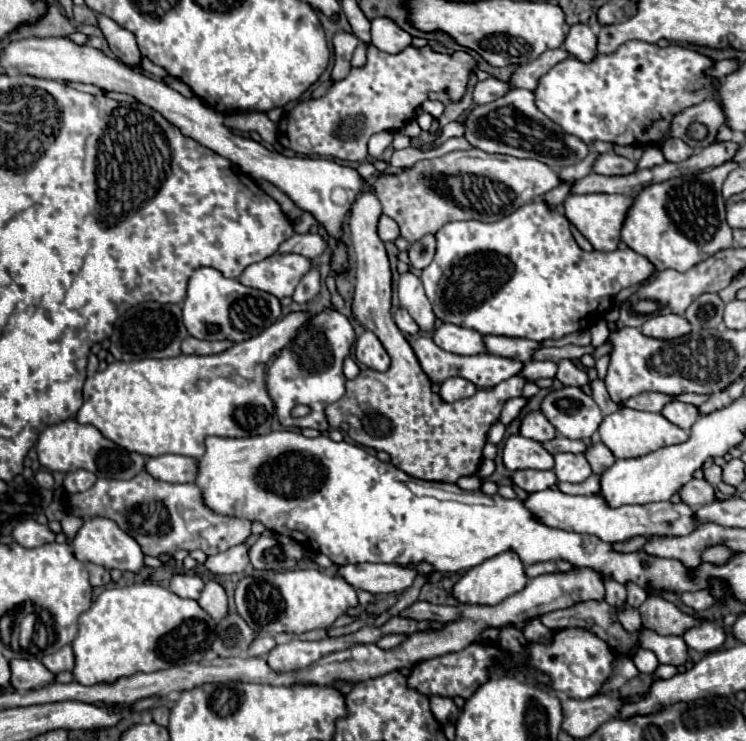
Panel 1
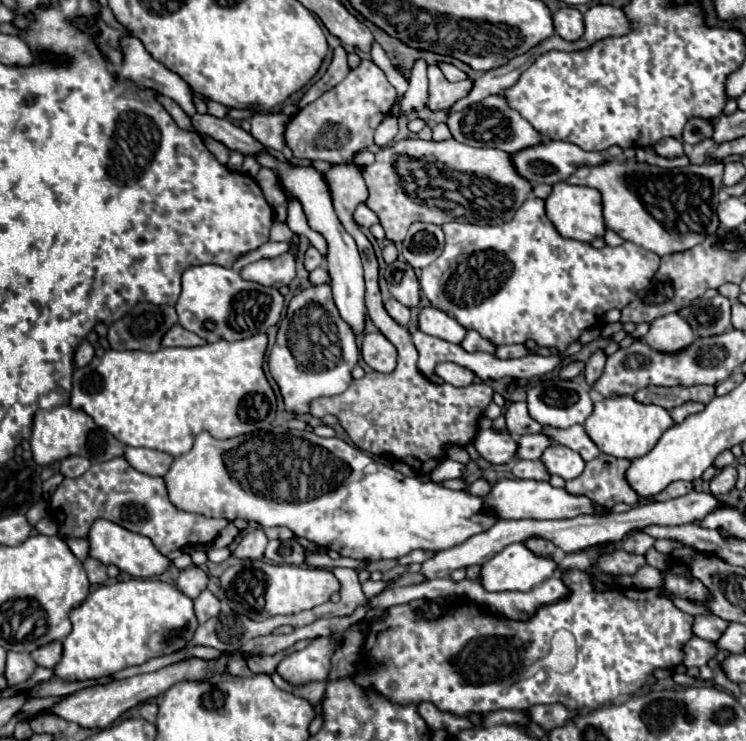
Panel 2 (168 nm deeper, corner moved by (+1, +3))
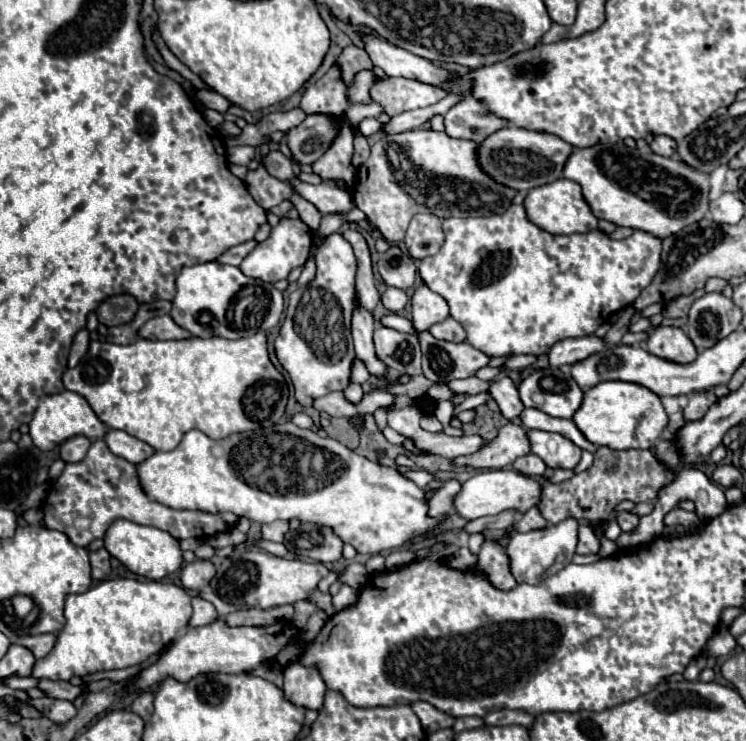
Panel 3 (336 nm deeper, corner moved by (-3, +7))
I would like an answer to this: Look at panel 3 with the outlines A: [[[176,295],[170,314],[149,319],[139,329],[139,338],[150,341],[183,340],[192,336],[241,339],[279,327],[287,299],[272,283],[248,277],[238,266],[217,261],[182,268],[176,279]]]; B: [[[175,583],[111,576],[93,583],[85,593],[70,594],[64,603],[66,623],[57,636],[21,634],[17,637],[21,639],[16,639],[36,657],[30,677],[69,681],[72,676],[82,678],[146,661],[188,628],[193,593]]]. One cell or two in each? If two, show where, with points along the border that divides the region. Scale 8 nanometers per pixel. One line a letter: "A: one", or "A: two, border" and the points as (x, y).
A: two, border (170, 314), (180, 325), (191, 336)
B: two, border (57, 636), (51, 651), (46, 656), (36, 659)

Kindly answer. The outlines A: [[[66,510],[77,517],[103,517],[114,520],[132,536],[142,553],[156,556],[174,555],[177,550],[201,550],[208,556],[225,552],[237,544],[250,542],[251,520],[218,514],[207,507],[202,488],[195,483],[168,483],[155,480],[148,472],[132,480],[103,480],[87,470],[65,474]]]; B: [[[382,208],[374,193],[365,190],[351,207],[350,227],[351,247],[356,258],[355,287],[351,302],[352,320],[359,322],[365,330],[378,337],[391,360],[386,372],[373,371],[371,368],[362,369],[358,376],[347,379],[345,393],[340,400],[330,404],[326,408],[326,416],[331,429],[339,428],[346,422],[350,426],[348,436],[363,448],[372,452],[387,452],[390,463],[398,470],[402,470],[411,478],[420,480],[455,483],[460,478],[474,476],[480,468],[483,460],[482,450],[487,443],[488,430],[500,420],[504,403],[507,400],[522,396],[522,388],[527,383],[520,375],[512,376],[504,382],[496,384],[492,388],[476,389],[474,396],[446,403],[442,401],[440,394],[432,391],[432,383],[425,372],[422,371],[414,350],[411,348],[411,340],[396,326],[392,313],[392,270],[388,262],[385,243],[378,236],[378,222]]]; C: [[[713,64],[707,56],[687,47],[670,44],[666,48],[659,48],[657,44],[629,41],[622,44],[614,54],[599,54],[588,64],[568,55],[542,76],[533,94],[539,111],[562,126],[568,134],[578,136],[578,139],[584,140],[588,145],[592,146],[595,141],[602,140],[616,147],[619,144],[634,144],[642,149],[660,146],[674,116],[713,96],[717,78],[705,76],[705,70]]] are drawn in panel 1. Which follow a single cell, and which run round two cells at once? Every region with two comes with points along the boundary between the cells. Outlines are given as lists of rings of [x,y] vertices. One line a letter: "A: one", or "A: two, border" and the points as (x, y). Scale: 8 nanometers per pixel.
A: two, border (97, 479), (84, 491), (66, 495)
B: one
C: one

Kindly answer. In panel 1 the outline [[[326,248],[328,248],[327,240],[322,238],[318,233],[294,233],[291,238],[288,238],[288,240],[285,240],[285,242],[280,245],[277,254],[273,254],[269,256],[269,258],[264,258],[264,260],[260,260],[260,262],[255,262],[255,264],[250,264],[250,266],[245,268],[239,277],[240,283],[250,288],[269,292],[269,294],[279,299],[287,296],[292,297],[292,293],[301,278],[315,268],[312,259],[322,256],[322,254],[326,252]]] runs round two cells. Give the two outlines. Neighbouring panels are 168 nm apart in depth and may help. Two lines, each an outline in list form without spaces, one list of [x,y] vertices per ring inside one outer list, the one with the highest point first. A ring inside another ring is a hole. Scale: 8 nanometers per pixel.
[[[318,233],[297,234],[285,240],[280,245],[278,253],[295,253],[307,256],[310,259],[318,258],[326,252],[328,242]]]
[[[277,253],[260,262],[250,264],[242,271],[240,283],[269,292],[281,299],[292,297],[301,278],[315,268],[312,259],[302,254]]]

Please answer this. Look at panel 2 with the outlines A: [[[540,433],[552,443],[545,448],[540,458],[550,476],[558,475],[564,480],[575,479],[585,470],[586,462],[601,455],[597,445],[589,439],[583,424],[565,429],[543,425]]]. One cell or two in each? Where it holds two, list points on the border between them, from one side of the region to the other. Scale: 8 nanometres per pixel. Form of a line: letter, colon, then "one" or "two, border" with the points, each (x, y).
A: two, border (552, 444), (558, 443), (568, 446), (585, 462)

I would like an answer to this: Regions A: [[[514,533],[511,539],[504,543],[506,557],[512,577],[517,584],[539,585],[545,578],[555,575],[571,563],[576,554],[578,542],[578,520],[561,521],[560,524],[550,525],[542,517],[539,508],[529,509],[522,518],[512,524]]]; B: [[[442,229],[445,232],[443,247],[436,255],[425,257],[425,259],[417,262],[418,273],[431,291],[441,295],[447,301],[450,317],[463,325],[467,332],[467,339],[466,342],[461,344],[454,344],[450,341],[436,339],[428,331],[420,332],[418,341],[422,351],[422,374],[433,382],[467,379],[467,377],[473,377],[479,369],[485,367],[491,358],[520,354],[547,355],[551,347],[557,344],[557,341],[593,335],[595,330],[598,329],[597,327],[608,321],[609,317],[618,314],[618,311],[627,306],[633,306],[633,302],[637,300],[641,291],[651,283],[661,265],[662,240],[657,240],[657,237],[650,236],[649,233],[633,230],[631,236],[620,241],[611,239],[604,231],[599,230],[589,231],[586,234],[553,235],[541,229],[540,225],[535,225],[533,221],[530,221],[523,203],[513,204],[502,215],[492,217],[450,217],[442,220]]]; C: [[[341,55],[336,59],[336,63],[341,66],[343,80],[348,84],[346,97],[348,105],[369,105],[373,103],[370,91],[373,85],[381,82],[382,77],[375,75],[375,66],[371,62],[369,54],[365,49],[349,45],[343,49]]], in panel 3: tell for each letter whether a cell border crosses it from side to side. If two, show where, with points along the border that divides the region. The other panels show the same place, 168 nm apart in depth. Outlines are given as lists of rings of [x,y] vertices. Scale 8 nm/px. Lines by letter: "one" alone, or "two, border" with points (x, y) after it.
A: two, border (549, 525), (534, 530), (515, 531)
B: two, border (465, 342), (479, 349), (492, 357)
C: two, border (374, 70), (370, 68), (359, 70), (353, 75), (349, 84)

